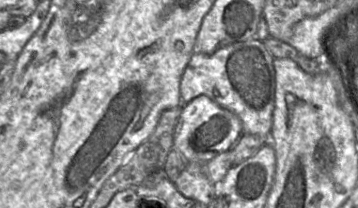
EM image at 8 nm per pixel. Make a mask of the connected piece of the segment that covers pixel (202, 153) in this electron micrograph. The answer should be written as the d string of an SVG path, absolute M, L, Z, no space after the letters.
M200 95L181 105L181 114L176 125L174 147L189 162L207 163L214 157L229 151L243 133L240 118L220 106L206 95Z

